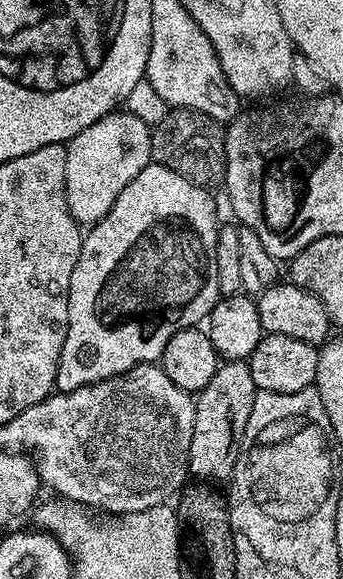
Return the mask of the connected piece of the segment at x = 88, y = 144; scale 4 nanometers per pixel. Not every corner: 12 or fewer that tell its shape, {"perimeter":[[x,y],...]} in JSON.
{"perimeter":[[108,112],[69,140],[66,198],[96,224],[146,165],[152,128]]}

